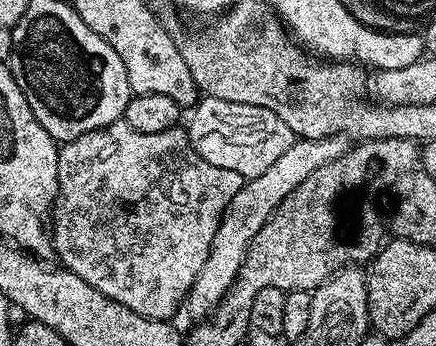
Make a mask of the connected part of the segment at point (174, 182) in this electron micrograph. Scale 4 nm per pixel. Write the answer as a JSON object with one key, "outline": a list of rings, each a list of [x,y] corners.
{"outline":[[[123,120],[112,122],[94,132],[86,132],[74,140],[63,143],[58,149],[58,196],[50,211],[50,237],[55,257],[64,269],[74,272],[74,276],[82,276],[90,288],[102,292],[102,296],[110,296],[118,304],[130,308],[147,318],[161,320],[175,319],[176,309],[185,305],[190,288],[202,264],[212,251],[212,241],[220,227],[220,217],[226,212],[230,200],[238,196],[246,179],[238,172],[230,172],[230,168],[218,168],[218,164],[206,164],[188,139],[188,131],[184,128],[173,128],[166,132],[134,132],[130,124]]]}

